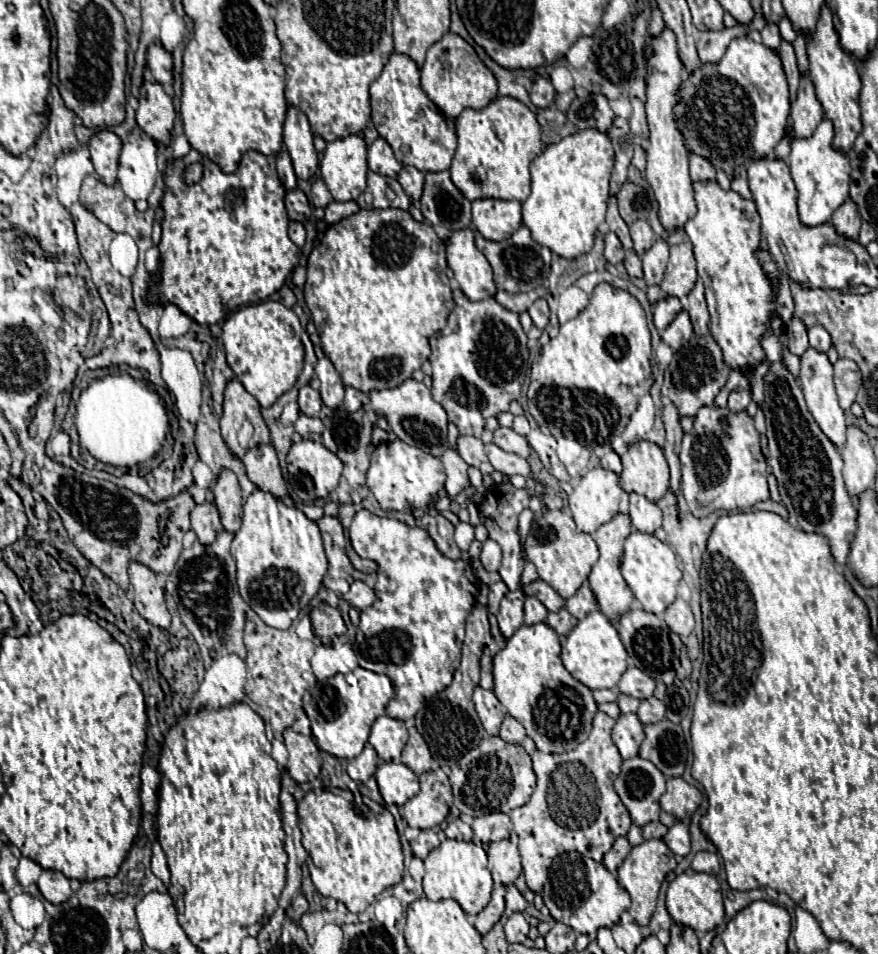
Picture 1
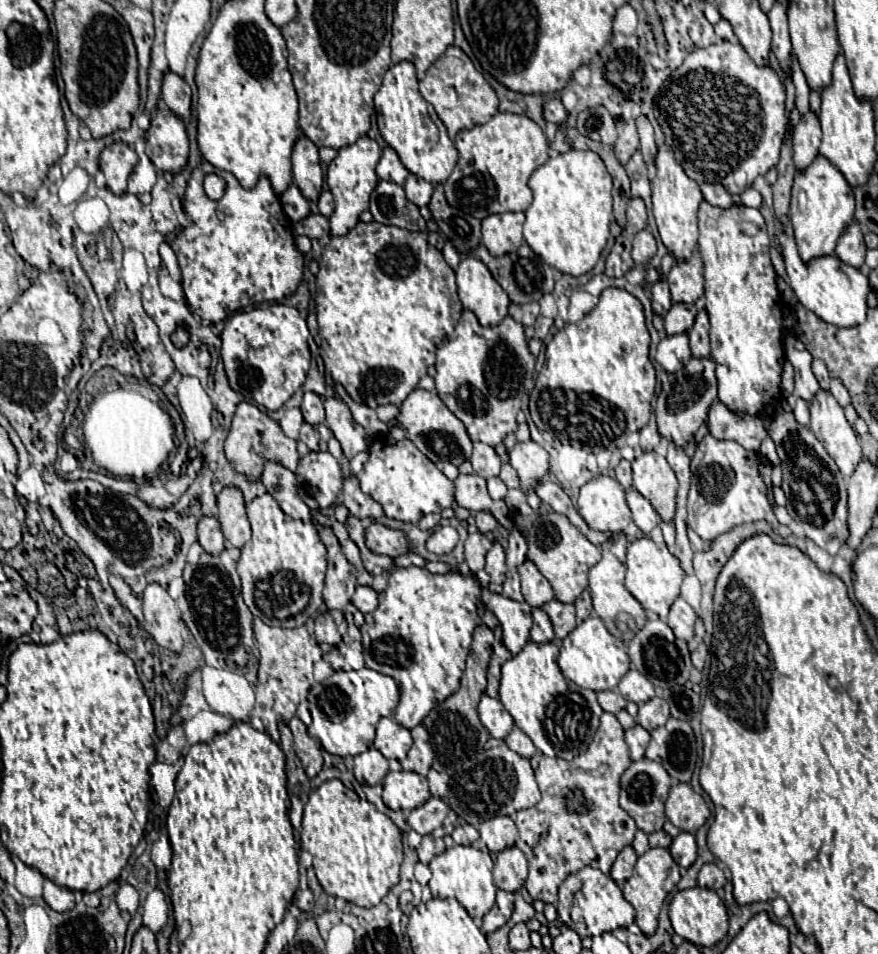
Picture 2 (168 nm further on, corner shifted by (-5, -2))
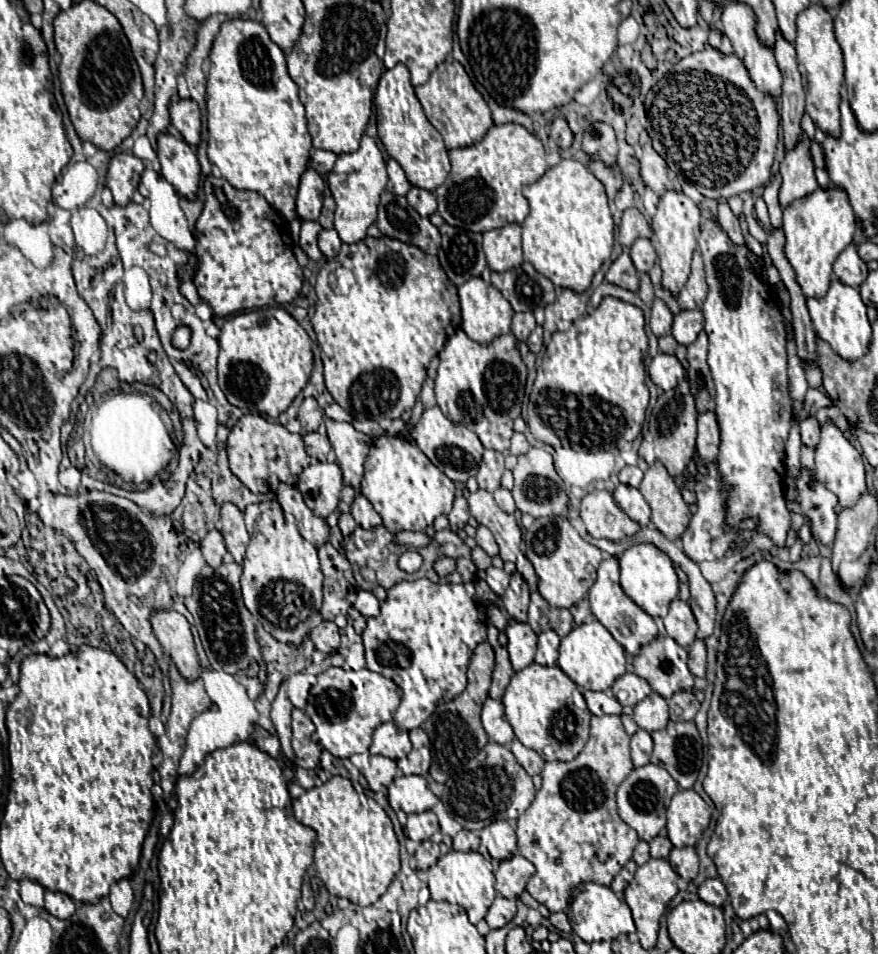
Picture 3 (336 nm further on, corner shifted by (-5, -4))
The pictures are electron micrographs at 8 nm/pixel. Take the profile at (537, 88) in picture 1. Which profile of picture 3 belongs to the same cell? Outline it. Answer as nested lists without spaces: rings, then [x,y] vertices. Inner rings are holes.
[[[555,119],[553,125],[551,125],[549,135],[551,135],[551,139],[553,139],[561,149],[571,147],[571,143],[573,143],[573,133],[571,133],[571,129],[569,129],[569,125],[567,125],[565,119]]]

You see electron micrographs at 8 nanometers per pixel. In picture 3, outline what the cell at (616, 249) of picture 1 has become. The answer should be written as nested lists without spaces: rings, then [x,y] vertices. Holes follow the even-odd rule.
[[[625,251],[609,267],[609,271],[605,273],[605,281],[613,283],[617,287],[623,287],[627,291],[637,293],[637,289],[639,289],[639,275],[637,275],[637,269],[635,269],[631,257]]]

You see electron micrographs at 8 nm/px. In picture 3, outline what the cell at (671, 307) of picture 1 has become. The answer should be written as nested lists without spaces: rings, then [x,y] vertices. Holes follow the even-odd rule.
[[[699,309],[695,311],[681,311],[673,319],[673,337],[677,343],[689,345],[697,339],[697,335],[703,331],[703,313]]]

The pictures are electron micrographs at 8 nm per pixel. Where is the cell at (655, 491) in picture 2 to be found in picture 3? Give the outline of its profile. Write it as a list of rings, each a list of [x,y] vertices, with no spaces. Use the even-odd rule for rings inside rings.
[[[659,461],[645,471],[639,491],[651,507],[651,523],[669,541],[677,541],[689,525],[689,505],[683,501],[679,487]]]

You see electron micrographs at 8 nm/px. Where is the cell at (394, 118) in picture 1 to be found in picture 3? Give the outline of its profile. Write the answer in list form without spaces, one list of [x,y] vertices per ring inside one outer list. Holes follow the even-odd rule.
[[[399,63],[381,75],[375,91],[375,111],[377,111],[379,139],[389,157],[393,157],[401,165],[409,183],[413,187],[421,187],[431,193],[439,185],[443,185],[451,169],[449,153],[443,145],[441,133],[427,121],[421,103],[415,97],[415,91],[411,89],[411,75],[405,65]]]

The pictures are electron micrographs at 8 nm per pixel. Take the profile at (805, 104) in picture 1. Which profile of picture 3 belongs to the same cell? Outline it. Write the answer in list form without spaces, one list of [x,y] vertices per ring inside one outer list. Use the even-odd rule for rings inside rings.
[[[803,135],[799,145],[785,153],[785,159],[779,167],[781,187],[779,187],[779,203],[781,207],[789,207],[795,199],[803,199],[811,195],[819,185],[813,173],[813,161],[809,157],[809,139]]]

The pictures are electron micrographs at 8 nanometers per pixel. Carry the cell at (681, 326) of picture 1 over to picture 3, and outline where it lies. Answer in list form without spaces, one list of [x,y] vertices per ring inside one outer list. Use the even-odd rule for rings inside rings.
[[[659,353],[651,365],[649,365],[649,377],[651,381],[663,389],[663,391],[669,391],[673,387],[677,387],[679,379],[685,375],[683,371],[683,365],[679,363],[679,359],[675,355],[665,355],[665,353]]]

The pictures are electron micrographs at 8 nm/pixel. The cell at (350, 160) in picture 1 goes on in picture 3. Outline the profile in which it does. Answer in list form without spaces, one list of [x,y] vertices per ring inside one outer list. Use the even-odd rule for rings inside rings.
[[[363,135],[361,145],[355,153],[339,155],[333,171],[329,173],[329,189],[331,195],[337,203],[335,209],[335,231],[339,233],[339,239],[343,243],[359,243],[367,237],[369,225],[377,221],[377,207],[379,207],[379,197],[387,187],[387,171],[385,171],[385,161],[383,155],[377,147],[377,143],[369,137]]]

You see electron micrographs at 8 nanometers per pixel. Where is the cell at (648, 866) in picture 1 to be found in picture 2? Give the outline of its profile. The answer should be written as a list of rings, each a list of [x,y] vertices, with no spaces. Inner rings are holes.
[[[655,847],[655,849],[649,849],[645,855],[641,855],[637,859],[637,865],[635,865],[635,871],[633,871],[633,877],[629,877],[623,885],[623,895],[625,899],[635,907],[635,923],[639,925],[639,929],[645,933],[645,935],[653,935],[655,929],[657,929],[657,915],[659,915],[659,909],[667,897],[667,893],[679,883],[681,875],[679,875],[679,865],[673,861],[671,853],[667,849],[661,849],[661,847]]]

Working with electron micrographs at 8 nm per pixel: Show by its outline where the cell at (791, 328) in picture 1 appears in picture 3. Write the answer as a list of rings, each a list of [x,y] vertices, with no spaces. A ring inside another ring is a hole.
[[[809,417],[801,423],[801,441],[805,447],[815,451],[817,443],[819,443],[819,423],[815,417]]]

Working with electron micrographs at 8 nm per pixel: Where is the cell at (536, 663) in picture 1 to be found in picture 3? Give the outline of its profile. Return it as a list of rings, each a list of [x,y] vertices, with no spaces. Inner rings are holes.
[[[533,663],[515,673],[503,695],[503,705],[505,717],[511,723],[515,737],[527,749],[539,753],[545,761],[571,761],[585,747],[585,741],[589,737],[591,713],[577,685],[573,685],[573,681],[569,681],[569,677],[565,677],[559,667],[545,669]]]

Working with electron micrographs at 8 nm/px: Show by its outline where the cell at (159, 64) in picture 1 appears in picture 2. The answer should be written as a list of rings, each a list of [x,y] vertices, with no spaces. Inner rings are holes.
[[[165,71],[163,73],[163,85],[161,85],[161,97],[175,115],[179,115],[183,119],[189,117],[191,87],[183,81],[183,77],[179,77],[173,71]]]

